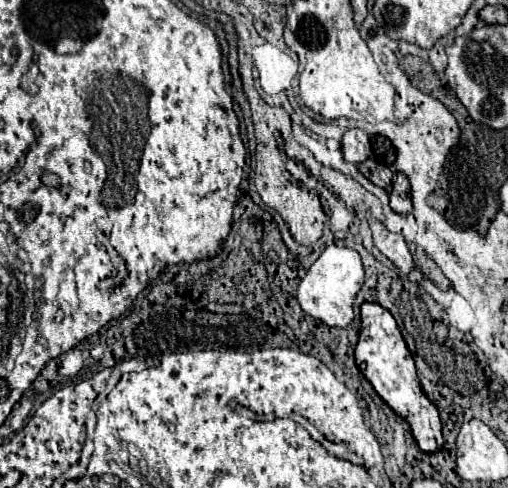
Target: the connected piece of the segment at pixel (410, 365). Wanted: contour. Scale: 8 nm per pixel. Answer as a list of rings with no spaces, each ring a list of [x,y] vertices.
[[[362,303],[362,327],[360,339],[356,345],[356,365],[364,373],[364,377],[372,383],[376,393],[400,415],[408,421],[418,447],[426,453],[434,453],[442,447],[442,425],[438,417],[436,405],[424,395],[414,359],[402,339],[402,333],[390,315],[388,309],[378,303]]]

